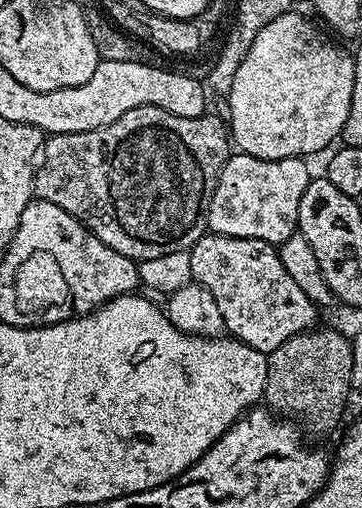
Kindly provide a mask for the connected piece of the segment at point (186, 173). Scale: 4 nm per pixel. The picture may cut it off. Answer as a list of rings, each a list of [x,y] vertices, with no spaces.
[[[135,106],[135,110],[127,110],[127,114],[115,118],[111,126],[99,126],[99,130],[83,130],[79,134],[52,133],[41,146],[39,163],[33,173],[33,194],[38,200],[55,202],[59,210],[67,210],[67,214],[75,217],[81,225],[95,234],[111,250],[119,250],[132,260],[146,260],[147,258],[159,258],[163,254],[175,254],[192,248],[200,236],[206,235],[209,223],[209,203],[211,194],[215,190],[215,182],[219,178],[222,166],[231,155],[231,137],[226,121],[212,114],[196,116],[195,118],[179,118],[179,114],[171,114],[159,106]]]

